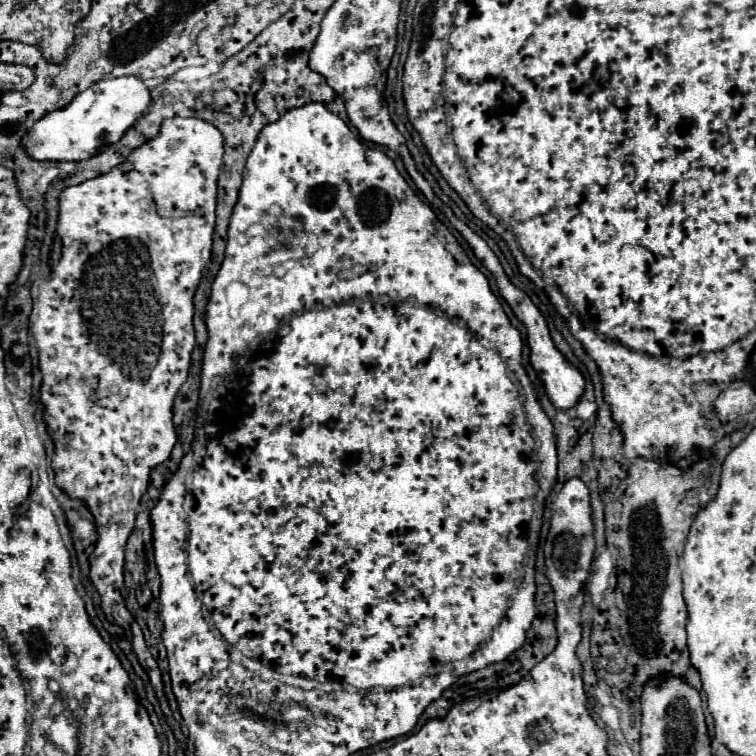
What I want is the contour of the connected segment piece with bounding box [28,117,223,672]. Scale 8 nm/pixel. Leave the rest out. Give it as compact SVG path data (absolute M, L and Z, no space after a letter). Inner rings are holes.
M171 117L165 119L161 125L161 131L155 139L147 141L139 149L135 149L125 163L111 169L107 175L99 175L95 179L89 179L81 185L67 187L59 197L59 225L57 235L63 243L63 255L61 261L53 267L53 273L49 279L37 279L33 281L33 313L29 317L29 337L39 347L39 367L43 373L43 385L41 385L41 401L45 405L45 423L47 429L55 441L55 457L53 457L53 469L57 485L71 497L81 499L93 513L95 525L97 525L97 545L95 551L89 557L91 563L91 581L97 587L101 595L101 607L107 615L107 619L115 625L121 625L129 637L131 637L132 649L140 662L140 665L148 672L159 669L157 661L152 657L146 645L141 627L133 619L133 615L125 607L124 585L124 550L129 533L133 531L139 499L145 493L149 485L149 473L151 467L163 463L169 459L171 449L177 441L175 429L173 429L173 399L179 387L185 383L189 365L191 365L191 351L195 345L195 331L193 331L193 295L201 281L201 273L205 269L205 263L211 257L211 235L215 225L215 201L217 201L217 177L221 171L223 159L223 135L219 129L207 121L189 117Z

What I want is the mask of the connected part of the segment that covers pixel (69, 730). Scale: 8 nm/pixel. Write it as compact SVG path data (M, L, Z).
M60 714L51 725L51 742L65 751L65 747L78 747L75 726L69 725L68 719Z

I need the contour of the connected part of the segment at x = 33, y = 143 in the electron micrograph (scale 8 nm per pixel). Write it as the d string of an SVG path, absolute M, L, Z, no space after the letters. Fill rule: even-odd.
M135 75L105 79L79 93L67 107L39 119L23 137L23 145L27 153L39 161L83 161L117 143L149 107L151 91L143 79Z

